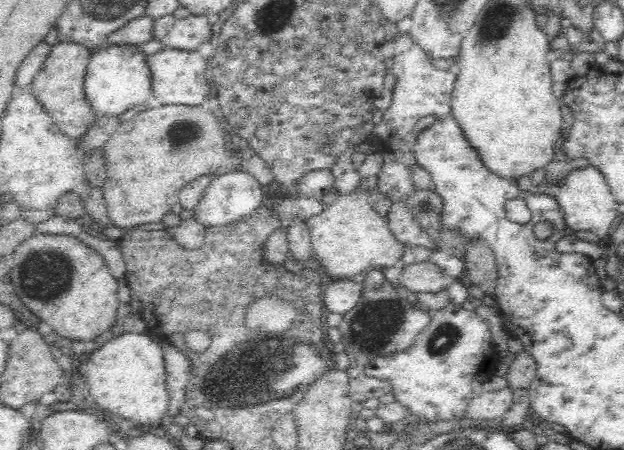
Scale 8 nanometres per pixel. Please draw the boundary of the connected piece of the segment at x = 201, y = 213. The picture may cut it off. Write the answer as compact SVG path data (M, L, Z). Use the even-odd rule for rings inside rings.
M214 168L214 169L218 169L218 171L208 171L207 173L198 175L196 178L193 178L192 180L188 181L188 184L186 184L186 186L184 186L179 193L179 202L182 206L182 208L184 209L189 209L190 207L194 208L194 218L198 221L200 221L203 225L206 225L207 227L211 227L212 225L221 225L224 223L227 223L228 221L235 221L235 220L240 220L243 216L246 216L247 214L250 214L251 212L254 212L256 209L258 209L259 207L261 207L262 205L262 198L264 198L264 192L262 192L262 185L260 185L260 181L258 181L258 179L256 179L256 176L252 175L252 173L246 171L246 169L232 169L231 171L225 171L225 172L219 172L219 168Z

